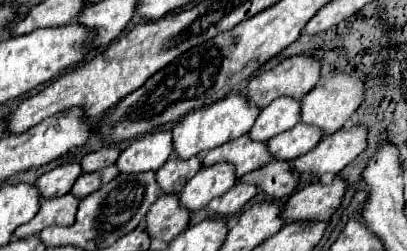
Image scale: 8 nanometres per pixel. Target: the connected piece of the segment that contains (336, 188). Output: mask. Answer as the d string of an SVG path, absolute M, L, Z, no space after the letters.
M340 176L332 180L332 184L322 186L320 182L306 184L302 190L294 192L284 208L282 220L284 224L290 222L326 222L336 212L342 202L346 184Z

